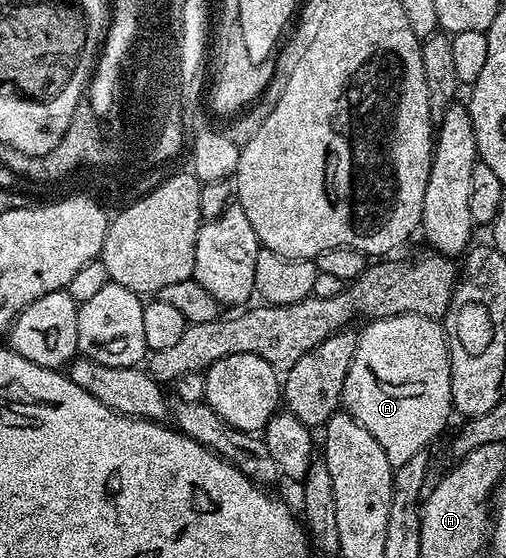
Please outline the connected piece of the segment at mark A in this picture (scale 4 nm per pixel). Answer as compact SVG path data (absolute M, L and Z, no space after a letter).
M396 315L364 324L357 336L355 357L347 369L341 402L344 410L383 445L396 469L426 450L454 414L451 397L449 344L444 326L422 315Z

